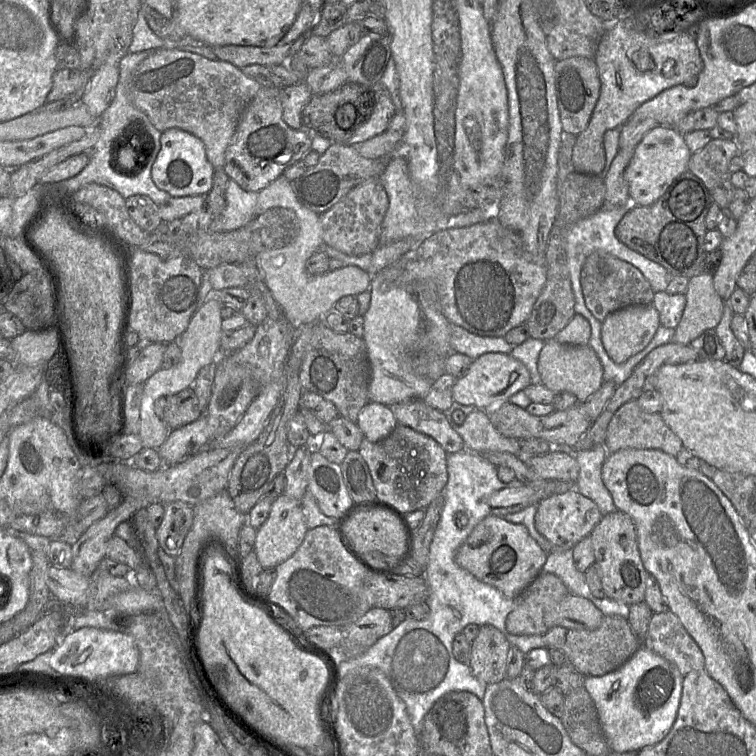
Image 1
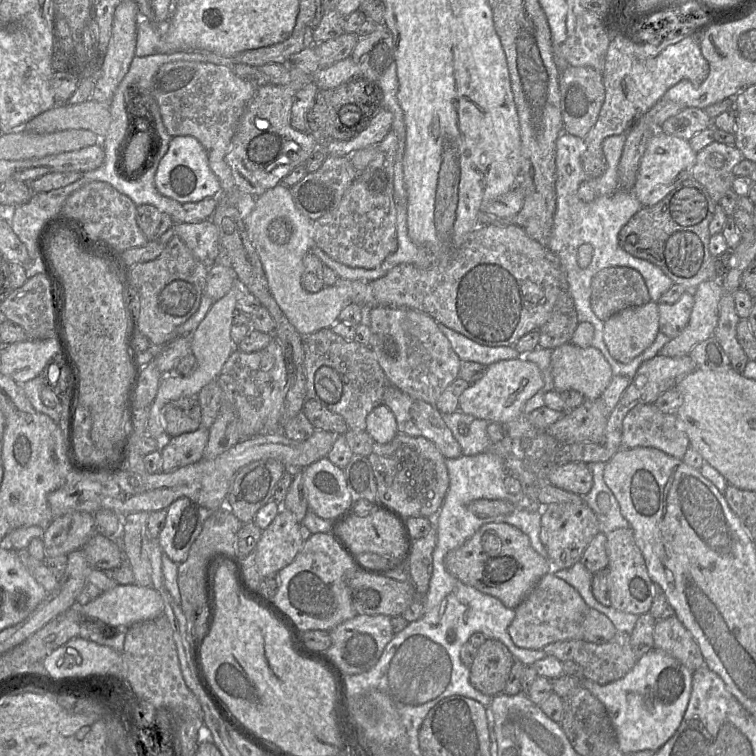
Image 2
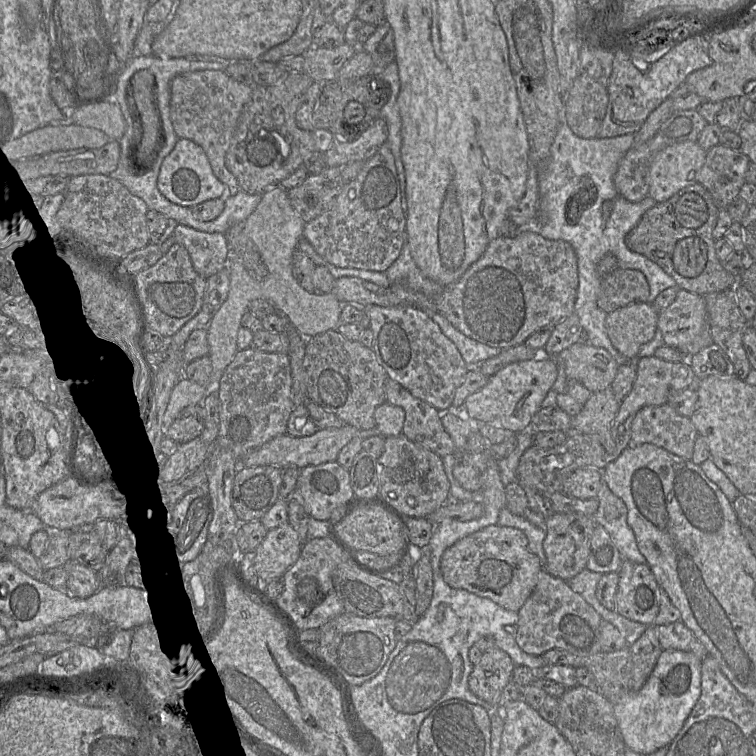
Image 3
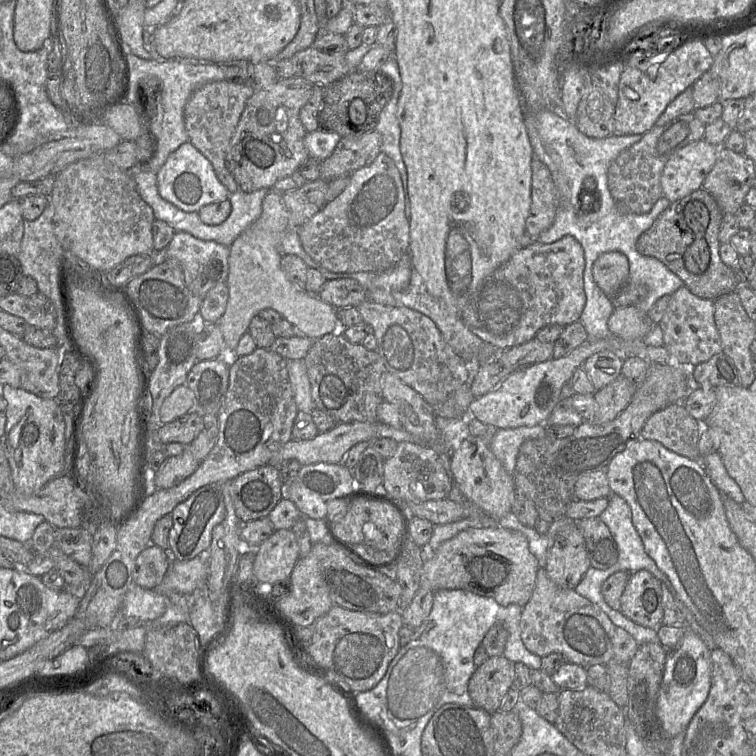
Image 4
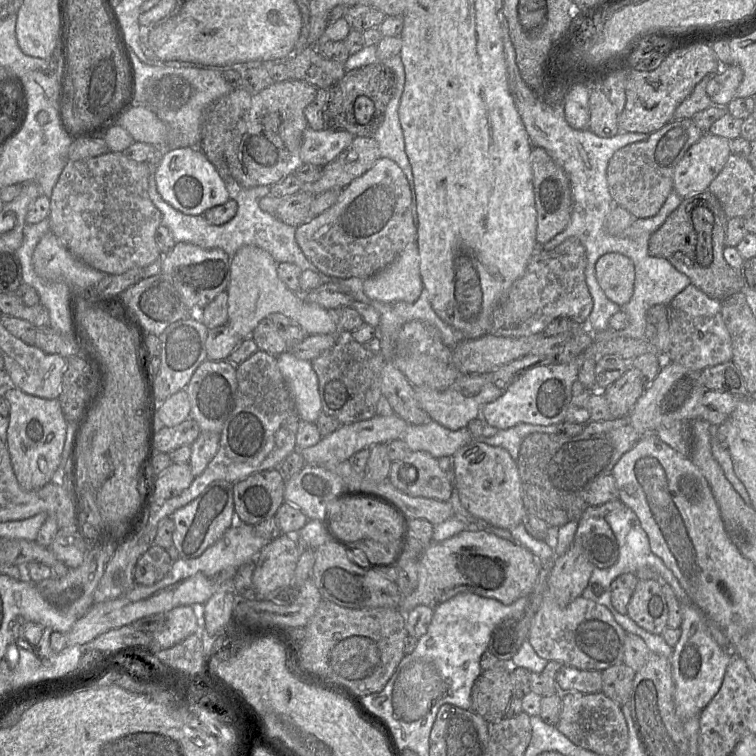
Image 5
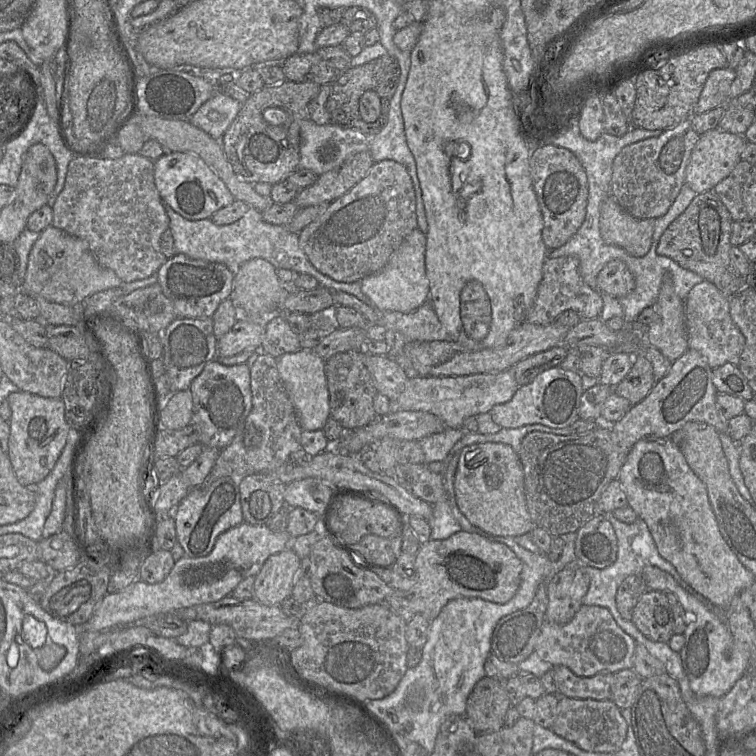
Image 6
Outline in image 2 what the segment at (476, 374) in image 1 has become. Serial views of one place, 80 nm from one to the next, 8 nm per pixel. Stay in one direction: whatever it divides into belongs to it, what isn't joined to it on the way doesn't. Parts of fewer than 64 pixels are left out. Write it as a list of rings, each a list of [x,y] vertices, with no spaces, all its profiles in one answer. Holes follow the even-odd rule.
[[[523,357],[498,361],[487,366],[484,376],[461,394],[459,408],[476,418],[505,424],[522,415],[526,402],[543,386],[543,374],[537,364]]]

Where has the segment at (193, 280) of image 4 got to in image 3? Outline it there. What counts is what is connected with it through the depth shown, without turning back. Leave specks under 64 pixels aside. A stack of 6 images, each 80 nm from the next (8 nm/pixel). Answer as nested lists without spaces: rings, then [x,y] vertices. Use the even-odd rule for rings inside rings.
[[[178,224],[174,231],[175,243],[186,248],[195,271],[205,279],[227,267],[228,245],[223,233],[209,233],[196,230],[192,227]]]

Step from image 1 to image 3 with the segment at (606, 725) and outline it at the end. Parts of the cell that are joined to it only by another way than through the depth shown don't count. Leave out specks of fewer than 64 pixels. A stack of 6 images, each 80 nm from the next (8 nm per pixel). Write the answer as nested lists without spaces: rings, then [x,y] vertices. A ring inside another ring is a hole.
[[[663,650],[643,687],[613,701],[614,714],[628,749],[648,755],[668,747],[701,695],[701,662],[691,652]]]

